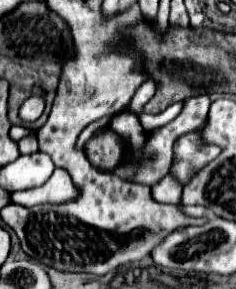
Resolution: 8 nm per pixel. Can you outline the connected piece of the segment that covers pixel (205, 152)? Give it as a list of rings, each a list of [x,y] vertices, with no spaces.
[[[185,134],[175,142],[175,160],[171,172],[181,184],[185,184],[201,166],[219,156],[219,146],[207,146],[201,142],[201,134]]]

